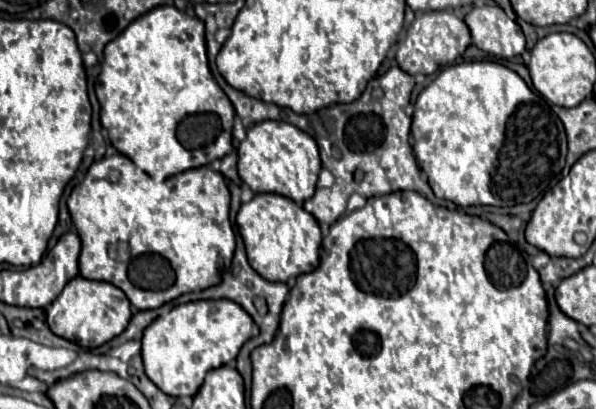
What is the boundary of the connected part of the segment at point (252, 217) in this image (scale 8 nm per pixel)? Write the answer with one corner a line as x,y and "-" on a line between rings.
272,192
256,194
250,202
242,204
236,216
236,224
238,224
238,232
246,246
248,262
258,274
262,274
262,278
270,282
286,282
290,276
300,276
300,274
306,274
318,268
318,258
320,258
318,252
320,252
320,242
322,242
320,226
312,214
308,214
302,206
292,202
290,198
272,194

